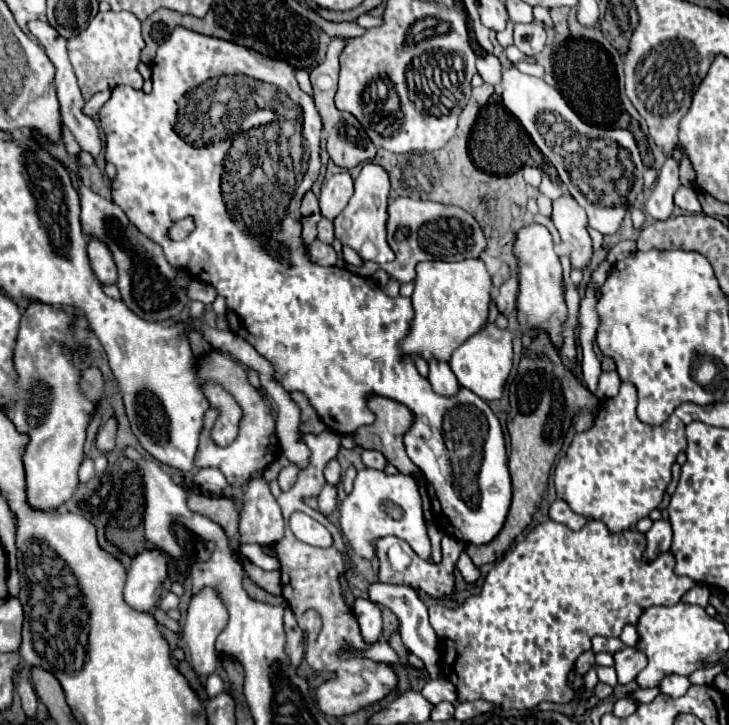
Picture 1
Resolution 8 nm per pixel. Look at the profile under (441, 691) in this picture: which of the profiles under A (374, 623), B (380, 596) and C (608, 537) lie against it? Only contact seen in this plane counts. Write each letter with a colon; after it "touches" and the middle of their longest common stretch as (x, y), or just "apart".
A: apart
B: touches (436, 679)
C: touches (454, 685)

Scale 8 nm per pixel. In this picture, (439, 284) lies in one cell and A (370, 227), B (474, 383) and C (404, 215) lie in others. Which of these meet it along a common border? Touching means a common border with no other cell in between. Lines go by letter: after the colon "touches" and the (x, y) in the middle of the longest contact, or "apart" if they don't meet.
A: apart
B: touches (465, 341)
C: touches (443, 260)

